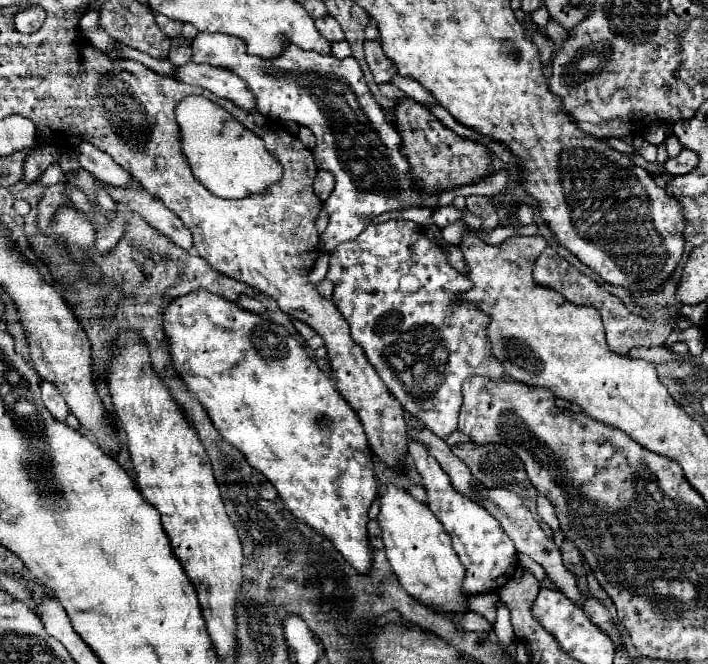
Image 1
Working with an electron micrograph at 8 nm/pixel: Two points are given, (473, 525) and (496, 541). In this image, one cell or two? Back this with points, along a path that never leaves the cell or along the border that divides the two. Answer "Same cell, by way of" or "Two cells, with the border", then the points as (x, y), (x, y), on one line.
Same cell, by way of (478, 535)

